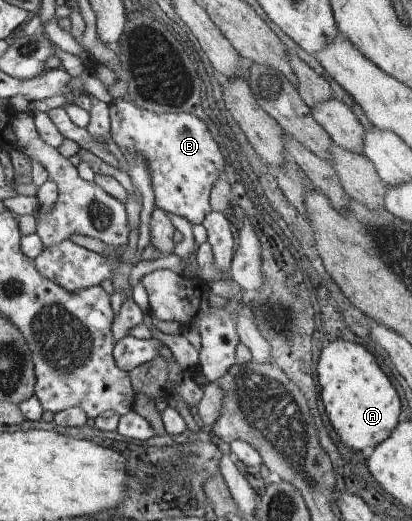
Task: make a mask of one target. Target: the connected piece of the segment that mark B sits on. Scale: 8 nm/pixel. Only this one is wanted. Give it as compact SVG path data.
M122 99L114 100L109 106L110 134L123 155L129 150L139 150L145 156L158 209L177 214L191 224L202 224L212 212L211 190L221 179L225 166L223 154L207 124L185 112L157 114Z

